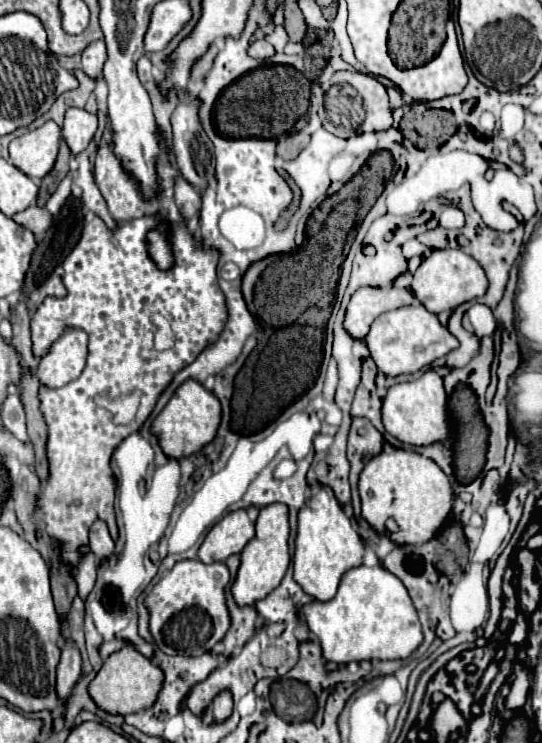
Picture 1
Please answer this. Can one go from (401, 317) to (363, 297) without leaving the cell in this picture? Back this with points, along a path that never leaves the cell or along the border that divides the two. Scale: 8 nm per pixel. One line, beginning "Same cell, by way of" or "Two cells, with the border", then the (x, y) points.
Two cells, with the border (364, 340), (368, 335), (372, 322), (380, 314), (417, 302)

